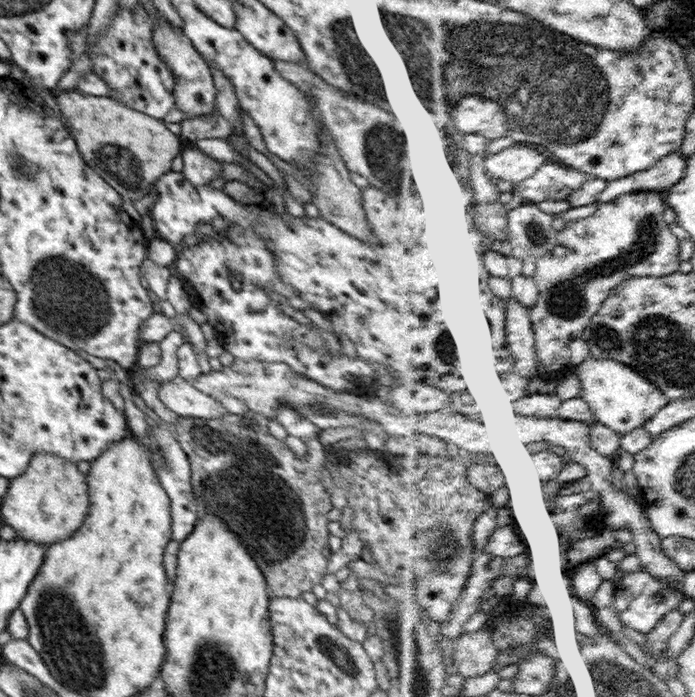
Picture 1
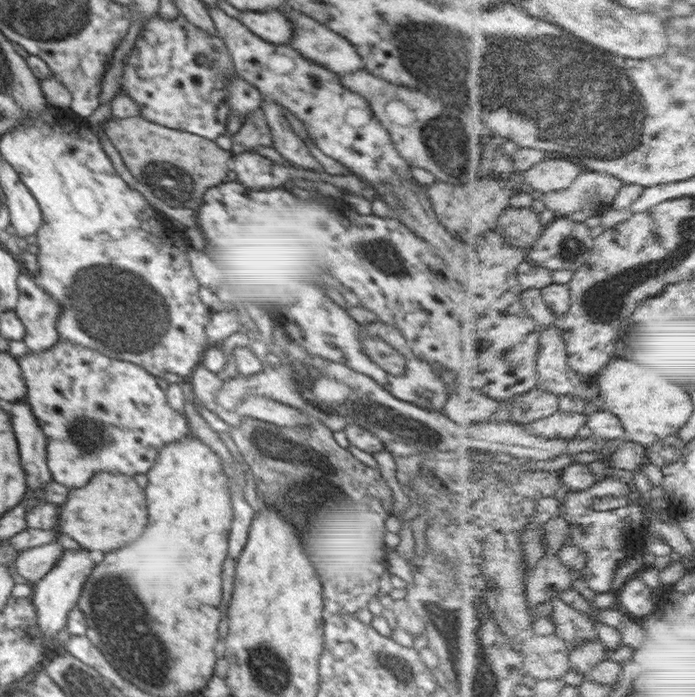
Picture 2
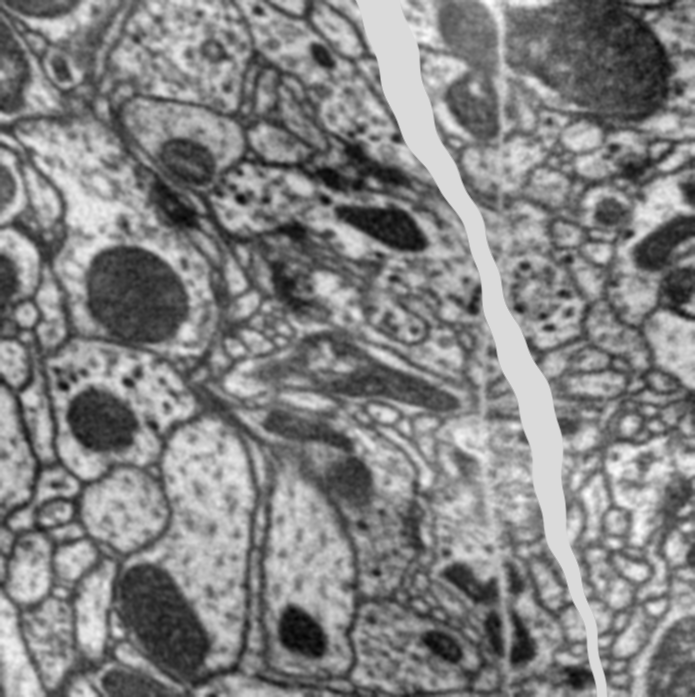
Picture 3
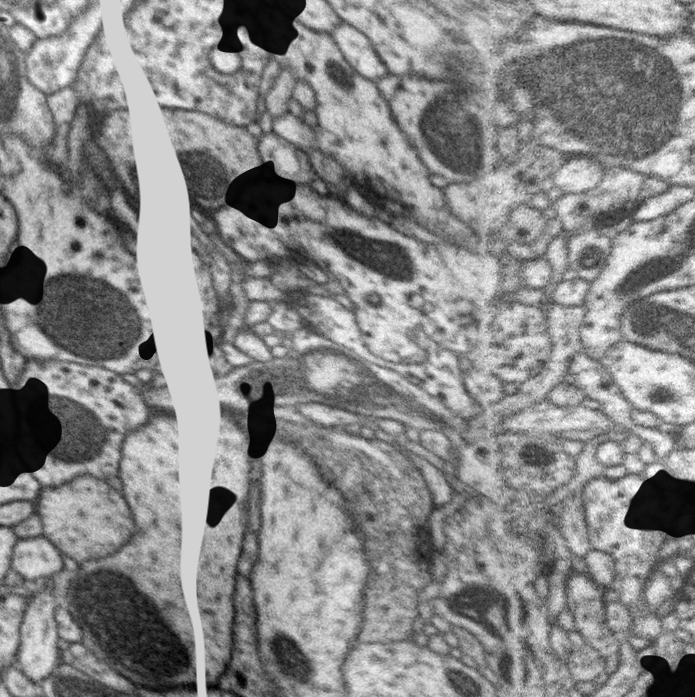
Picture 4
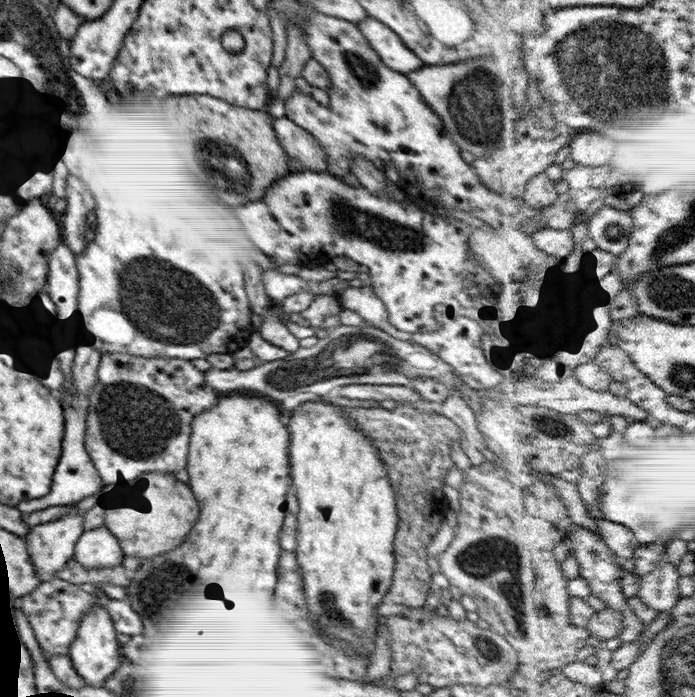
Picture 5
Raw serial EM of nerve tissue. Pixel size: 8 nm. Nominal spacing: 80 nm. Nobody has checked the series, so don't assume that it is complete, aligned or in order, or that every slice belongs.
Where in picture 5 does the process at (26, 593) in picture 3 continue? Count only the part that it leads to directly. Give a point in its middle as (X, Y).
(52, 543)

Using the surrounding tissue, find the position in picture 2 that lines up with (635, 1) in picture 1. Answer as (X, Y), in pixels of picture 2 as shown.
(664, 18)

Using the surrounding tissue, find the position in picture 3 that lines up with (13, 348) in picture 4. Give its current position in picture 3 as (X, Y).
(59, 331)

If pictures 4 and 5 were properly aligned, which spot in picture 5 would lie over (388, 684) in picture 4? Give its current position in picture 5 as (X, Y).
(418, 644)

